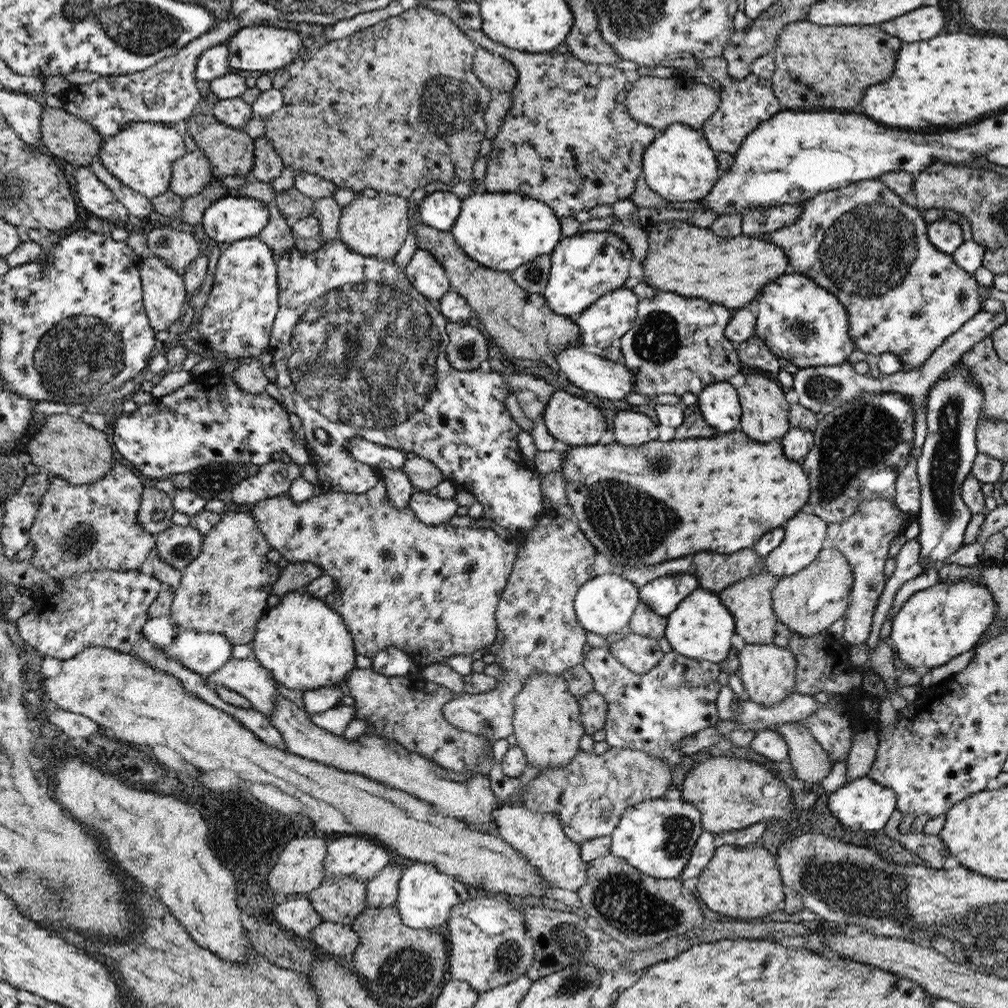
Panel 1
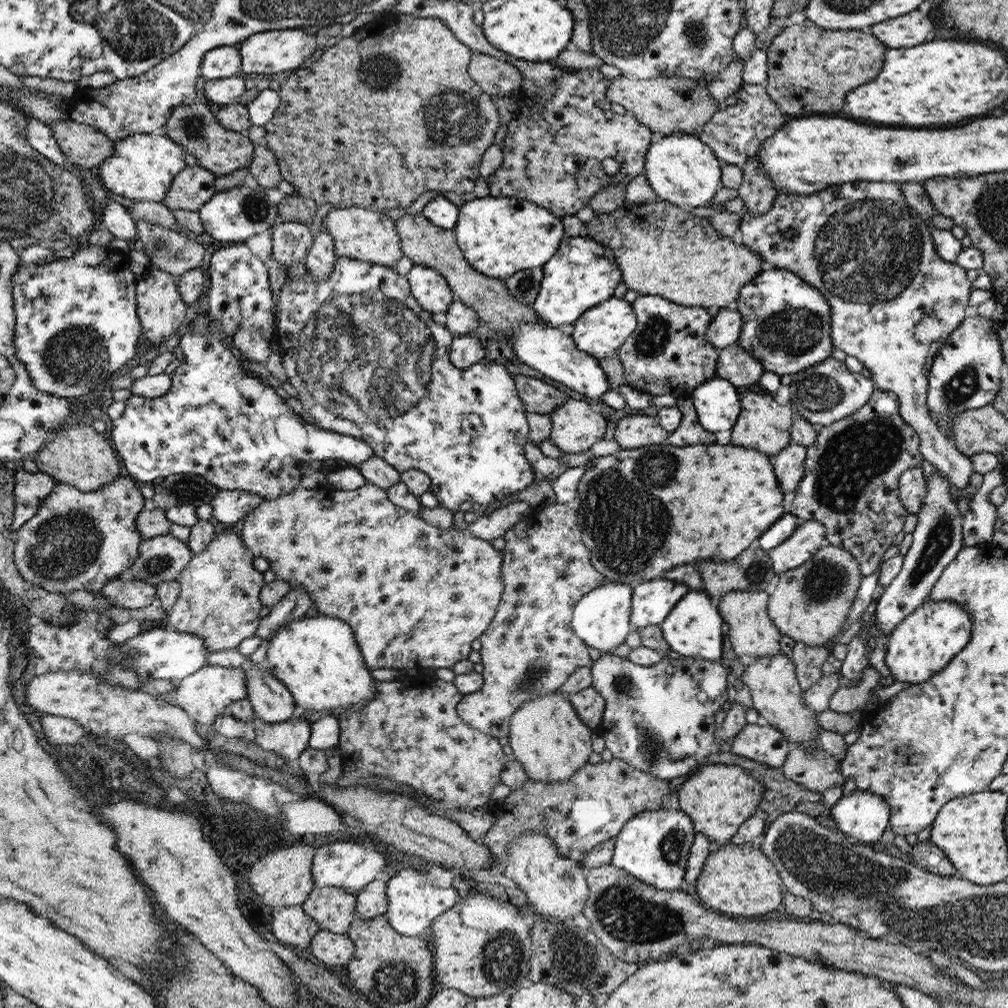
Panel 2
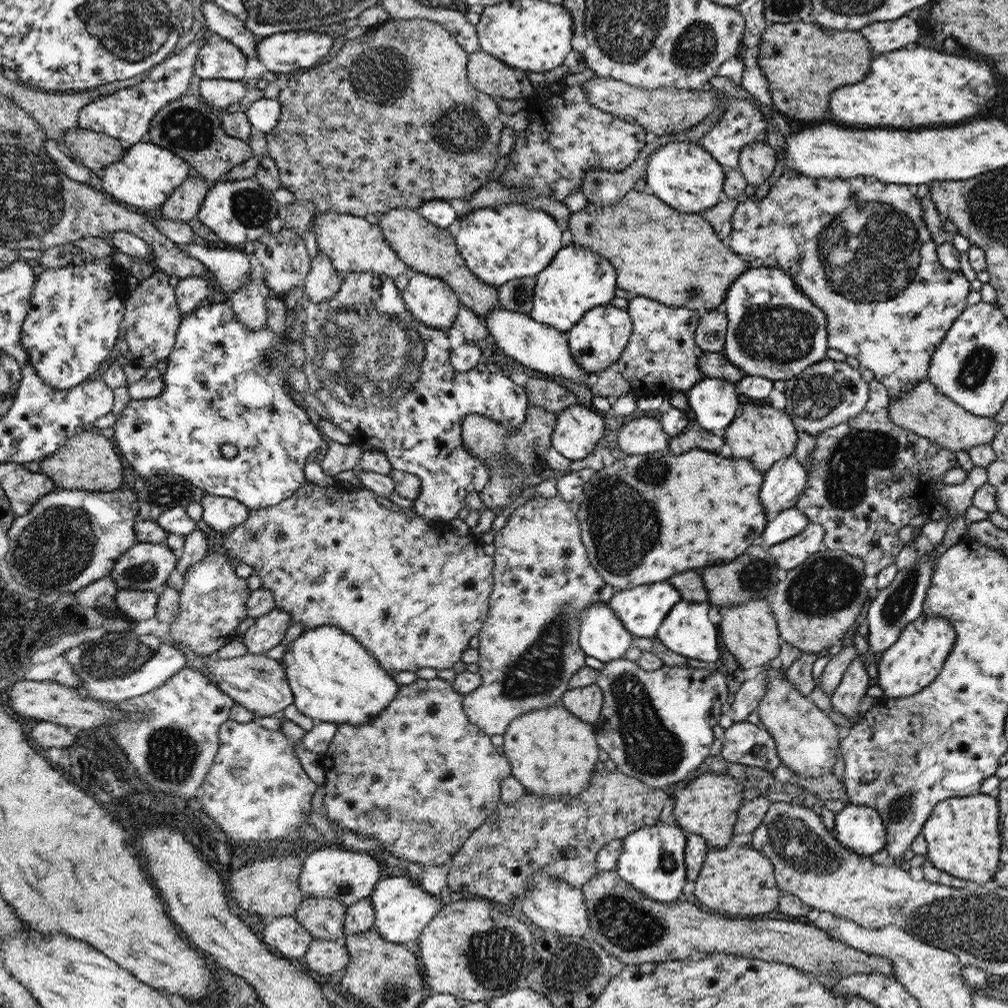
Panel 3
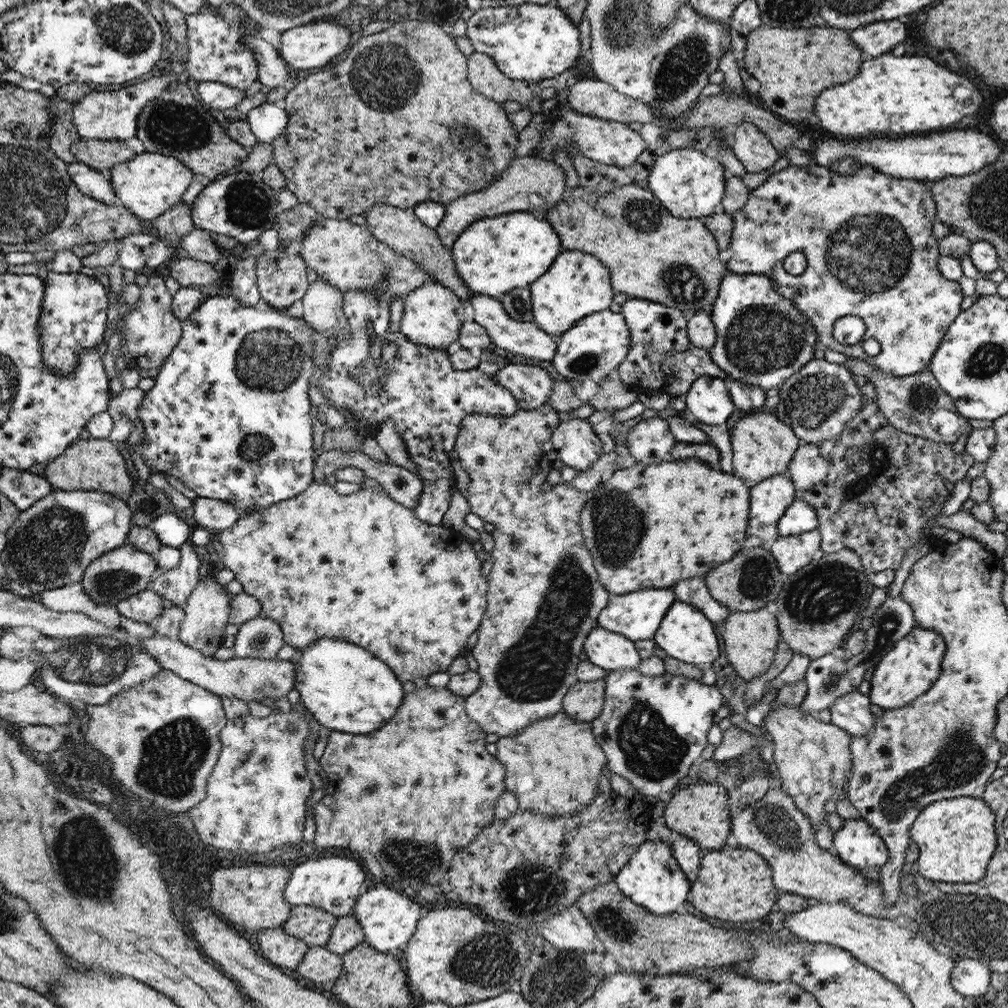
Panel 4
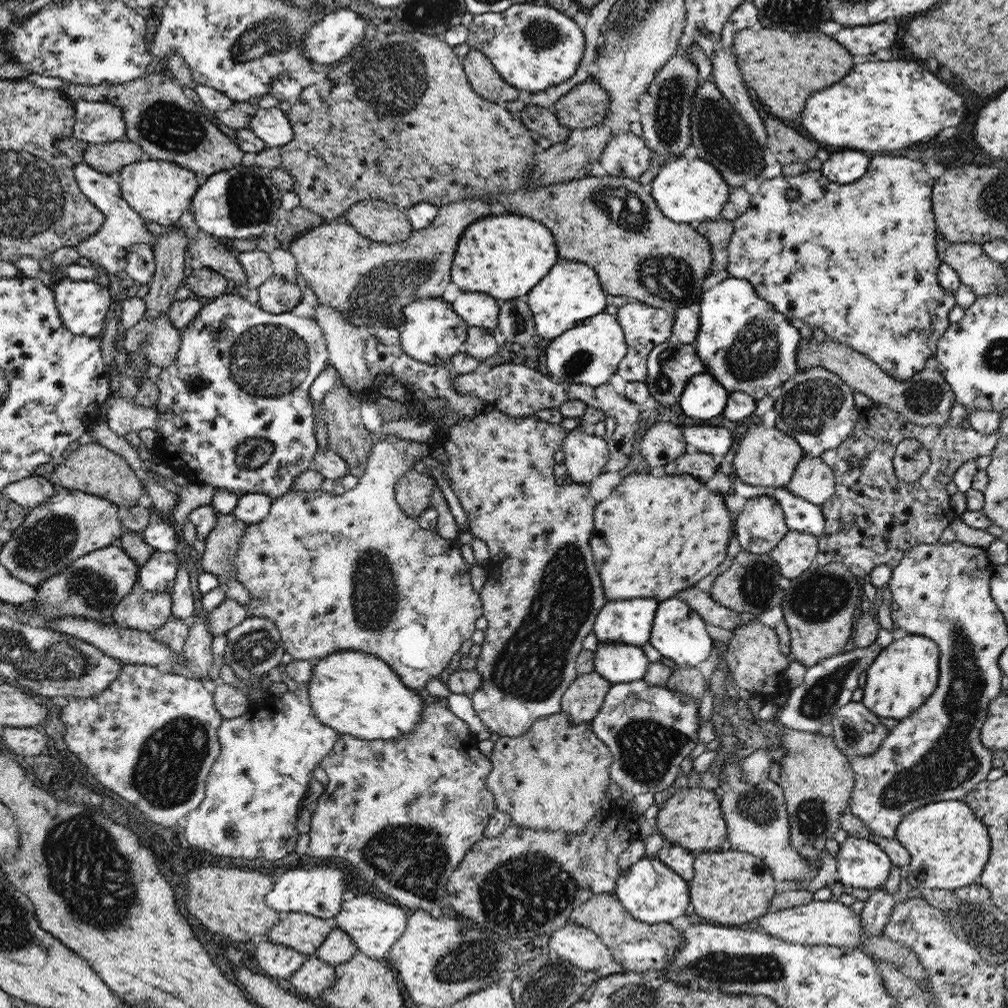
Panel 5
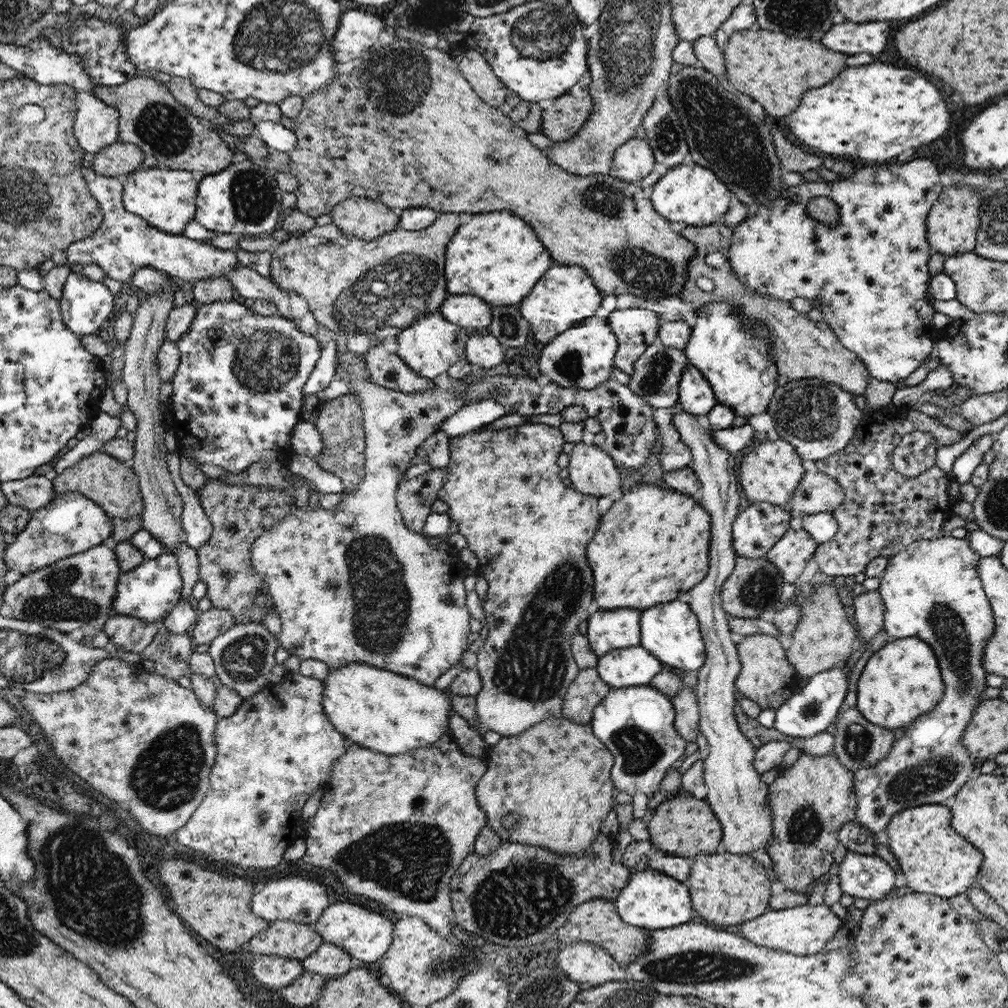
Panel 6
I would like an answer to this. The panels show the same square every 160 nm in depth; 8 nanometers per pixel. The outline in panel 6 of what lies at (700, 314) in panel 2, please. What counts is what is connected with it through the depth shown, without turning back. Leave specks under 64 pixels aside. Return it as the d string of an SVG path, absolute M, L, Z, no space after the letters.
M624 308L607 317L618 341L614 366L631 375L633 364L658 339L661 324L654 311L646 308Z

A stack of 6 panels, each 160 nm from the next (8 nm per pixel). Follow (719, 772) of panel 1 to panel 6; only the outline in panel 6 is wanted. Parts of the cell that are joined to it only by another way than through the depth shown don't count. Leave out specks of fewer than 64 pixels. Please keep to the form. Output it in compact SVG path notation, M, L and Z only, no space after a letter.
M672 798L660 804L648 823L649 841L658 848L672 855L687 857L689 859L700 854L714 854L724 838L723 830L716 813L710 808L705 799Z

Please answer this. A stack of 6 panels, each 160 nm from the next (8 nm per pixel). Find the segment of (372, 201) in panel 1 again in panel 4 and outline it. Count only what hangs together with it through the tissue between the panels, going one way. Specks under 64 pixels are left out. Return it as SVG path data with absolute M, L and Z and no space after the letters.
M325 217L320 218L315 222L312 228L305 234L302 239L302 247L299 255L305 260L306 266L318 273L318 277L324 279L324 283L334 286L341 290L343 293L347 290L378 290L379 297L383 304L393 300L393 298L404 298L413 290L417 290L425 283L436 282L430 274L423 271L423 266L417 263L410 257L402 256L382 241L379 241L372 235L366 225L358 225L350 222L350 220L337 220L328 219Z

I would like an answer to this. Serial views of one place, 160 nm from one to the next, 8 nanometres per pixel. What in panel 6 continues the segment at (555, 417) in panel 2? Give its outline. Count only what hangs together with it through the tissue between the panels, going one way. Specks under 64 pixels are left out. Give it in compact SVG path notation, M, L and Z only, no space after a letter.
M576 442L569 455L568 478L574 490L599 498L620 488L616 463L603 446Z

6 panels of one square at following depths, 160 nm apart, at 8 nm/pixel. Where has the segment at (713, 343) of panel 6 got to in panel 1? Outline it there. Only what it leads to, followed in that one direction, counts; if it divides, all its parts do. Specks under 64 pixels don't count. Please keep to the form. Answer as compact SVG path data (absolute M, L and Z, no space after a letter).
M788 272L778 280L766 284L761 294L752 302L756 315L755 337L764 344L777 358L790 360L798 368L830 366L846 362L846 358L855 349L849 337L849 320L844 304L829 290L822 288L809 277Z

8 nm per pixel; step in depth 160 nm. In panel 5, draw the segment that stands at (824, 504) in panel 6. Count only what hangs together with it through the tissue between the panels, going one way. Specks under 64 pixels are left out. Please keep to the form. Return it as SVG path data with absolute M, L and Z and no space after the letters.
M806 455L795 468L795 474L786 488L820 507L835 493L835 474L820 457Z

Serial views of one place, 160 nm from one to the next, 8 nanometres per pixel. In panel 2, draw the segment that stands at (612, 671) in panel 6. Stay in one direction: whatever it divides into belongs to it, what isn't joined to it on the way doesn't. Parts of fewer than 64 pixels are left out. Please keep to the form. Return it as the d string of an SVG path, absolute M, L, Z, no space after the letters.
M607 581L602 586L585 594L573 612L573 632L601 654L610 653L620 646L630 632L630 614L632 614L633 590L630 584Z

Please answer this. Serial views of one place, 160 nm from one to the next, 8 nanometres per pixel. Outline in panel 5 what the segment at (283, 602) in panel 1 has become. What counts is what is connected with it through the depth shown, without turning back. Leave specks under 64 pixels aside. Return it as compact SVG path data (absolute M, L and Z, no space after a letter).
M339 651L315 661L307 687L311 704L326 725L362 740L401 738L417 728L425 710L419 692L406 686L389 663L362 652Z

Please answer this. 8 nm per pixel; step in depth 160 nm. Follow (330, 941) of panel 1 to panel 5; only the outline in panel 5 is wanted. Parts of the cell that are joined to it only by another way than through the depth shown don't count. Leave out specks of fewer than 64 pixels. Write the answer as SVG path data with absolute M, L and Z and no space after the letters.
M312 954L305 959L300 970L290 978L290 984L297 994L314 999L321 997L332 987L336 978L335 967L326 964L324 960L318 960L318 957Z

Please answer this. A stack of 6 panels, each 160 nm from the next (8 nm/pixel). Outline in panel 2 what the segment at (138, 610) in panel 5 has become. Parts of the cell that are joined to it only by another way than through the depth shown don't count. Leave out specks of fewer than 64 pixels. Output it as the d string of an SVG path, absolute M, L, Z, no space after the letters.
M115 577L105 583L100 591L110 602L110 606L118 608L144 608L157 601L157 588L155 585L136 579L122 582Z

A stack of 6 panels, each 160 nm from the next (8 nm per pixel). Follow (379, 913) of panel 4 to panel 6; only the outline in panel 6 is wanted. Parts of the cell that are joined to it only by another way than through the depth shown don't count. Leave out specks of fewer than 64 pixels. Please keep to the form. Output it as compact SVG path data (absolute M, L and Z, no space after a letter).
M332 904L327 906L316 923L312 924L313 929L322 936L324 943L335 944L338 948L343 948L350 956L362 960L362 962L376 962L378 958L385 955L389 950L390 943L393 942L394 920L374 914L370 910L364 910L354 904Z

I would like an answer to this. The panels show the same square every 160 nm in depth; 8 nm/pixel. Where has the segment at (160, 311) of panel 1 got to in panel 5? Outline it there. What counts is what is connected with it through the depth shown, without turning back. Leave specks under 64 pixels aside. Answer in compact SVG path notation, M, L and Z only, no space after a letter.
M167 313L161 316L144 316L142 320L125 332L122 338L123 352L131 354L142 350L149 364L162 369L172 368L177 360L181 334L173 327Z

